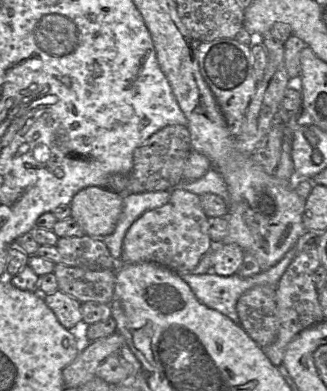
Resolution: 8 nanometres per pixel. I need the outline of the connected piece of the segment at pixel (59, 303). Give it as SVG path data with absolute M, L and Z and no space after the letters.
M59 289L43 296L45 303L62 326L68 330L81 330L80 327L84 324L81 312L82 303Z

